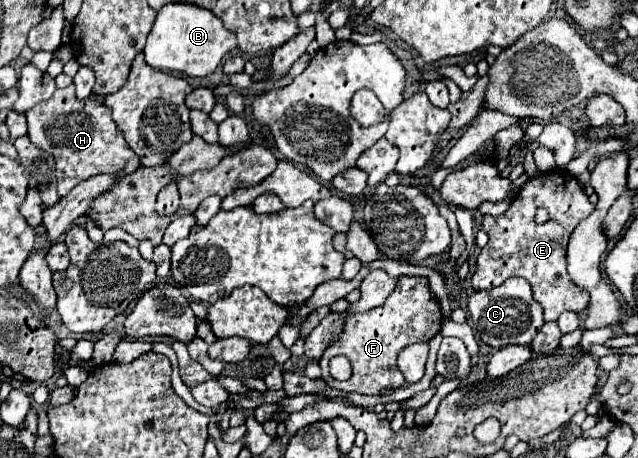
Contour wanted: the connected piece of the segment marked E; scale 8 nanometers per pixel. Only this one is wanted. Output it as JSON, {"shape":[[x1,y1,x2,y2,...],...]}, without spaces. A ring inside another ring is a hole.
{"shape":[[564,171,544,173,544,177,530,179,514,197,510,209,500,217,486,215,482,221,482,229,490,235,488,245,478,255,478,267,472,275,472,287,494,289,502,285,510,277,522,277,532,287,532,297,544,309,544,321,558,321,564,311,580,313,588,307,588,293,576,287,576,283,568,277,566,271,566,247,570,233,576,225,592,213,594,205,588,195,578,185,576,177],[546,207,550,211,550,221,538,225,534,221,536,209]]}

